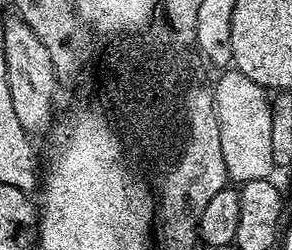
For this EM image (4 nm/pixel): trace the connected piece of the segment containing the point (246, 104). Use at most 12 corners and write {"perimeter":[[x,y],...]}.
{"perimeter":[[227,68],[213,85],[235,184],[271,178],[272,99]]}

